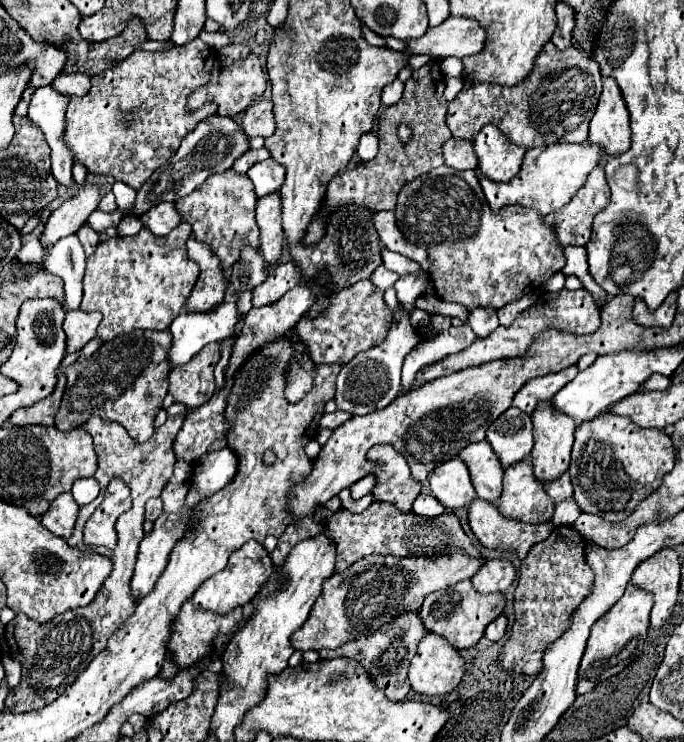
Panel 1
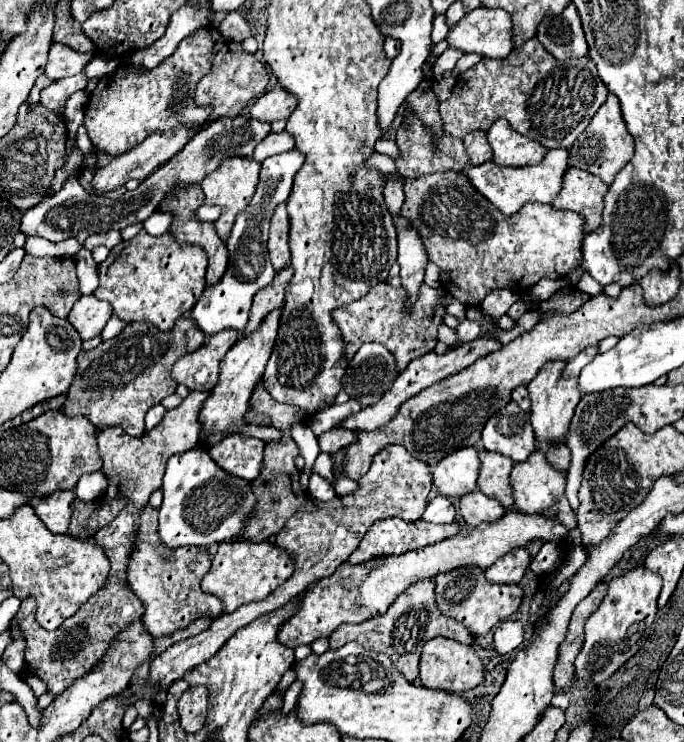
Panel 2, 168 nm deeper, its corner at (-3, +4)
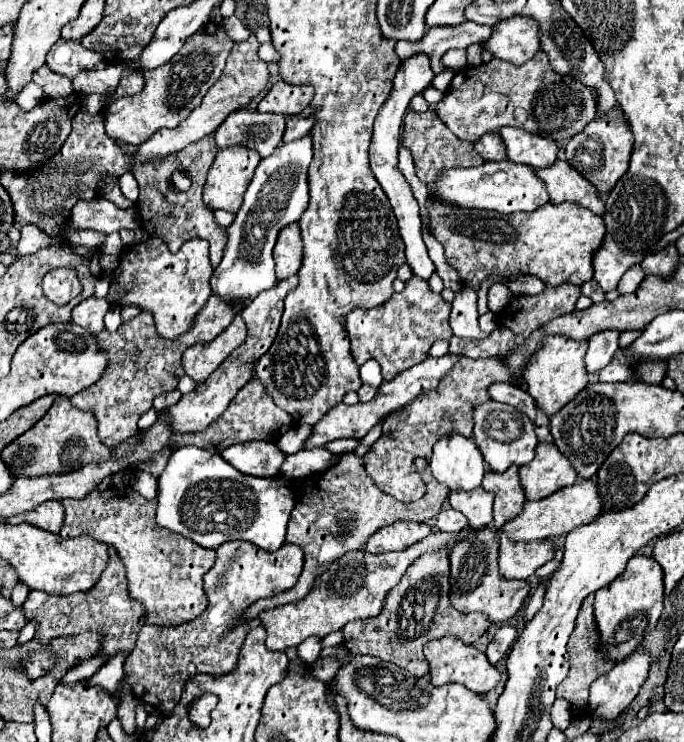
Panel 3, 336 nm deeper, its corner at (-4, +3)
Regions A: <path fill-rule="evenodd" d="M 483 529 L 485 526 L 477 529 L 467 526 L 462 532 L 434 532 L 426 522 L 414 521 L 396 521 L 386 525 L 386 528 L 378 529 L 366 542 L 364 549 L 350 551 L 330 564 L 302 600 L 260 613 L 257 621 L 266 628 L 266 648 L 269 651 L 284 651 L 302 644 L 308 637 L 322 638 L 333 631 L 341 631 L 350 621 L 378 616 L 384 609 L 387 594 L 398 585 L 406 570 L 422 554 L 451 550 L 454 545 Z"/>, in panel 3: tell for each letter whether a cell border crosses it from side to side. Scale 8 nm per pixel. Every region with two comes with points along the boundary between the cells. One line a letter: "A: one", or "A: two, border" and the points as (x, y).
A: two, border (434, 532), (417, 540), (404, 550), (373, 554), (363, 549)

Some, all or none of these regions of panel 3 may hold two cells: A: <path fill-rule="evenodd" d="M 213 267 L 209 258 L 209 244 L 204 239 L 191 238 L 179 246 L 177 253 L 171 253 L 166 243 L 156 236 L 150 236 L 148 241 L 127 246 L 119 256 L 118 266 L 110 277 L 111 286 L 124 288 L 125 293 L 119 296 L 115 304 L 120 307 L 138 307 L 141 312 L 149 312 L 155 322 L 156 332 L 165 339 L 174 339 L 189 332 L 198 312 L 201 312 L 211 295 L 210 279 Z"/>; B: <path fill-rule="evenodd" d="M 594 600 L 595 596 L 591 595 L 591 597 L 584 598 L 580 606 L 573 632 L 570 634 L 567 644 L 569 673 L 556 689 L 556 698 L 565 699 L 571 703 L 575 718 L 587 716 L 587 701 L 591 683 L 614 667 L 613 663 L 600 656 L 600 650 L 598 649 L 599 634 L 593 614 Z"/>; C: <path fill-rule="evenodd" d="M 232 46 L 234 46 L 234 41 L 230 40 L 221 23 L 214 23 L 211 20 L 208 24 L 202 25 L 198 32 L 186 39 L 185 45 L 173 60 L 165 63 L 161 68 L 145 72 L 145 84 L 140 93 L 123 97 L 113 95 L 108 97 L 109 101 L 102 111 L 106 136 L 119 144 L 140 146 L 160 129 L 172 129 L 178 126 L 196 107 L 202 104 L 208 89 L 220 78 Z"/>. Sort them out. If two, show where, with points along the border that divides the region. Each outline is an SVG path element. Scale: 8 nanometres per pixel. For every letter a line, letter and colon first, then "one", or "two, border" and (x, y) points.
A: one
B: one
C: one

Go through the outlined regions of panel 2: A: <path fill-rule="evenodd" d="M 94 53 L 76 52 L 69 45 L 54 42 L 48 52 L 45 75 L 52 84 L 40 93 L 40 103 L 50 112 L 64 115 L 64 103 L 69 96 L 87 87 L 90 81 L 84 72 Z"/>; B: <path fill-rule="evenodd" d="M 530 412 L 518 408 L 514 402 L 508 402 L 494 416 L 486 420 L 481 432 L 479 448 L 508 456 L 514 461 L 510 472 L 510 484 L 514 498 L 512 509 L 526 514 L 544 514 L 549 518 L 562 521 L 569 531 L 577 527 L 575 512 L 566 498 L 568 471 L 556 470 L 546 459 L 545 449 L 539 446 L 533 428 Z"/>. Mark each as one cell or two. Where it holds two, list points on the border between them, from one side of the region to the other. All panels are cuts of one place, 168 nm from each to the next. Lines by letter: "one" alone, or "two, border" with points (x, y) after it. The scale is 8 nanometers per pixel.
A: two, border (83, 72), (80, 71), (52, 81)
B: two, border (539, 447), (526, 459), (514, 463)

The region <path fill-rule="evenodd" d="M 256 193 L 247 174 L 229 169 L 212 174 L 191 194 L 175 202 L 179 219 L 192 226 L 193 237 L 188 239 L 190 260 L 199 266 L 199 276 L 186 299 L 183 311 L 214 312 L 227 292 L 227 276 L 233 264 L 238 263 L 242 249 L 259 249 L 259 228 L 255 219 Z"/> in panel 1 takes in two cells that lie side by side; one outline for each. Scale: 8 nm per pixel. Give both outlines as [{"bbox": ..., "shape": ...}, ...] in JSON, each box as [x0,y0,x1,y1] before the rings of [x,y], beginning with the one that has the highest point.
[{"bbox":[175,169,259,272],"shape":[[[229,169],[212,174],[191,194],[175,202],[179,219],[192,226],[193,238],[206,244],[219,259],[220,269],[230,272],[233,264],[238,263],[242,249],[259,249],[259,228],[255,219],[256,193],[247,174],[237,174]]]},{"bbox":[183,237,227,313],"shape":[[[190,237],[187,243],[190,260],[199,266],[199,276],[186,299],[183,311],[193,313],[214,312],[227,292],[227,276],[220,269],[219,259],[206,244]]]}]

